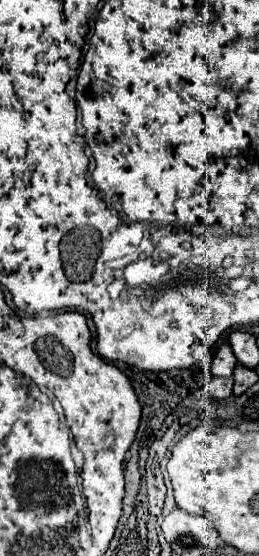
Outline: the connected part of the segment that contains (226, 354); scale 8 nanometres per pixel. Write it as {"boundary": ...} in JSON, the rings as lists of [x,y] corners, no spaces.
{"boundary":[[[222,344],[217,348],[212,361],[212,375],[230,378],[236,364],[238,362],[236,362],[236,356],[232,354],[232,348],[228,344]]]}

